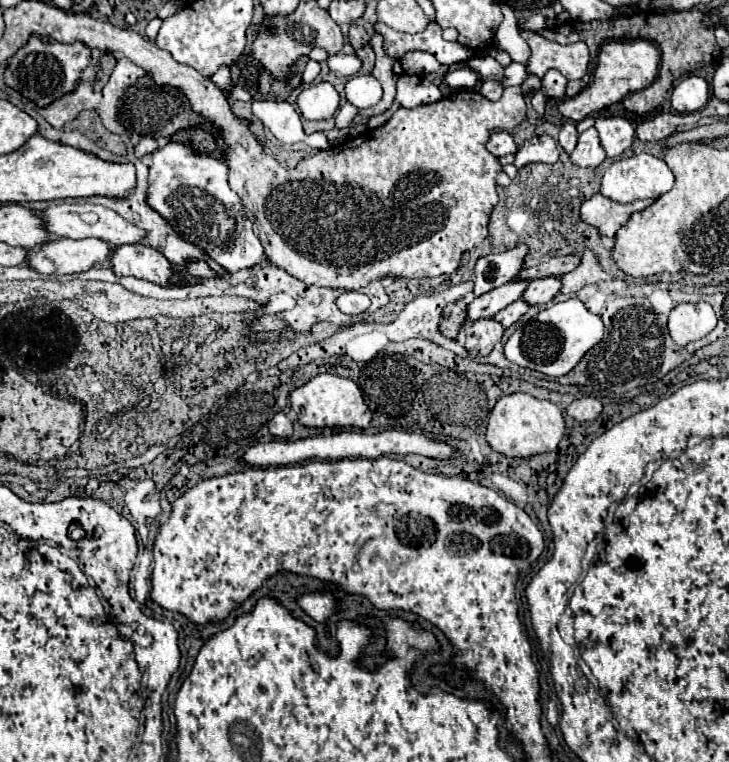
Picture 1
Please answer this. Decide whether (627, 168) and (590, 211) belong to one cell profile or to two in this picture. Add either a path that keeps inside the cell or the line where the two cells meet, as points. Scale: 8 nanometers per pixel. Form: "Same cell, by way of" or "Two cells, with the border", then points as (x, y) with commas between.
Two cells, with the border (600, 193), (621, 204), (628, 204), (640, 199), (656, 199)

